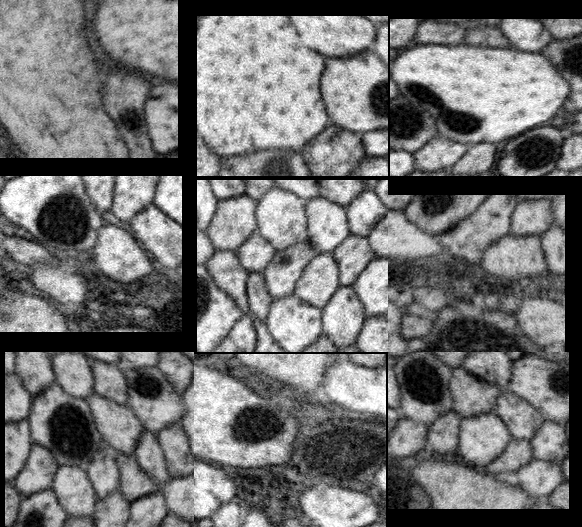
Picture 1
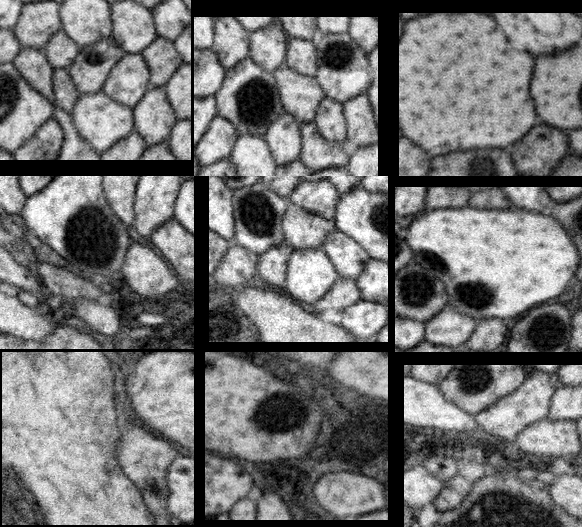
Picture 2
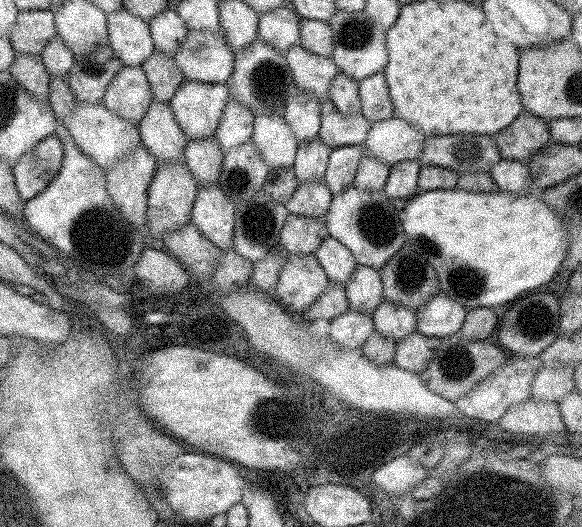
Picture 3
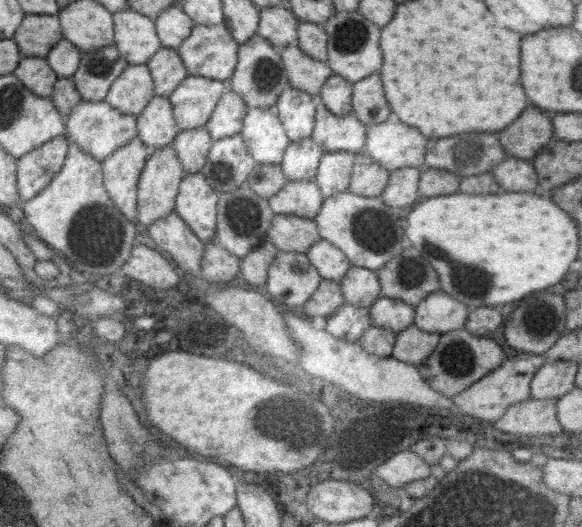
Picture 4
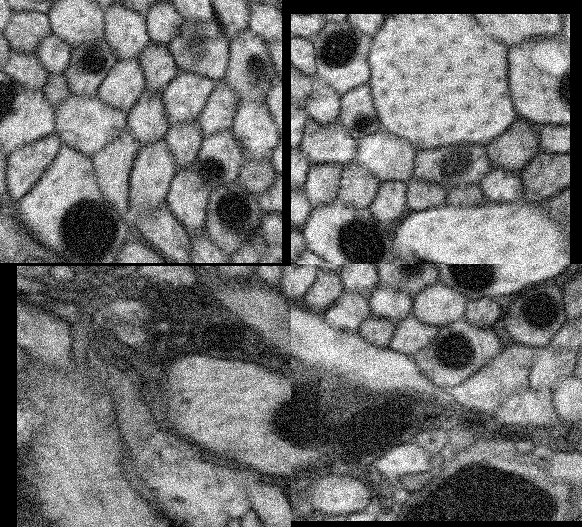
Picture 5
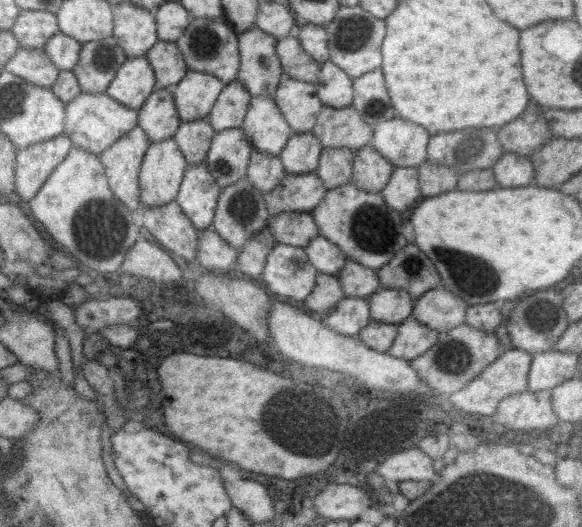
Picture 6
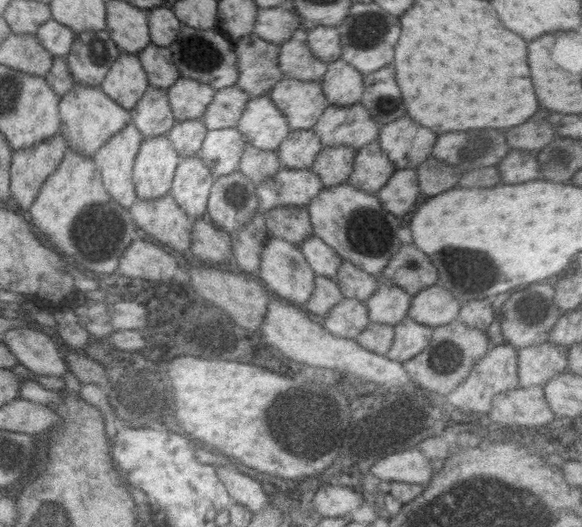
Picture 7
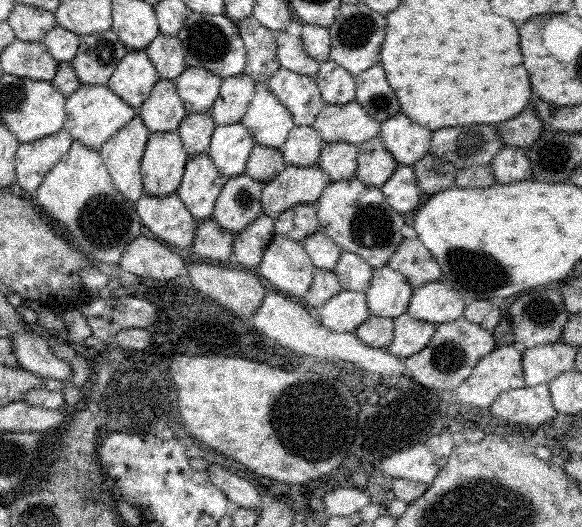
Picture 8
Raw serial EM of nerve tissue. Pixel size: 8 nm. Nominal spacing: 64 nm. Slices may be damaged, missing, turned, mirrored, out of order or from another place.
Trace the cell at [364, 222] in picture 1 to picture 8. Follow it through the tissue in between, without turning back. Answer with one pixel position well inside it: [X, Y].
[171, 13]

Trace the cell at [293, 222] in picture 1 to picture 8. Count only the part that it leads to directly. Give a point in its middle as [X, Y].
[86, 9]

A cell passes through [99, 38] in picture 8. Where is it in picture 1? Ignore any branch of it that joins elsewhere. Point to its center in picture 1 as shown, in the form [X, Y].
[288, 265]

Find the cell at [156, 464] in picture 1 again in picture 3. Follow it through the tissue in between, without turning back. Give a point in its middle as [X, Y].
[343, 94]

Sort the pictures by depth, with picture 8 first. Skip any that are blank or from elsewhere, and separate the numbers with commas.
8, 7, 6, 5, 4, 3, 2, 1

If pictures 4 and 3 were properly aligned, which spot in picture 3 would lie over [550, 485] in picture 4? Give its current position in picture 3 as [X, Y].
[554, 479]

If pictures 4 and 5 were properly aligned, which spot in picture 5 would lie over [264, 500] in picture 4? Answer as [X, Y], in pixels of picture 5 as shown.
[280, 502]

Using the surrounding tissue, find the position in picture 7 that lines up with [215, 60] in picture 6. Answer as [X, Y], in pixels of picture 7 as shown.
[208, 71]

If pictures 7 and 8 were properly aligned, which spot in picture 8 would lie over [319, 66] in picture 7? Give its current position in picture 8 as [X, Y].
[312, 64]

